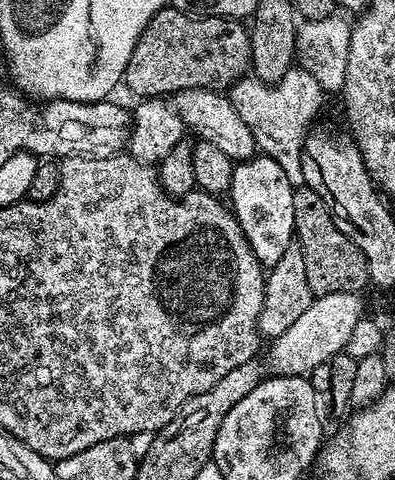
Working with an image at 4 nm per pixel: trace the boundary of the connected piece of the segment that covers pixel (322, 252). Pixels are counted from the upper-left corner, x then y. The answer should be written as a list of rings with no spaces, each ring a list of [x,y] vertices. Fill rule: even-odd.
[[[303,183],[294,188],[294,227],[297,244],[302,247],[302,257],[306,259],[306,279],[315,296],[334,295],[338,291],[363,294],[364,288],[369,288],[368,268],[362,251],[342,235],[341,224],[332,215],[332,206],[318,195],[318,191]]]

